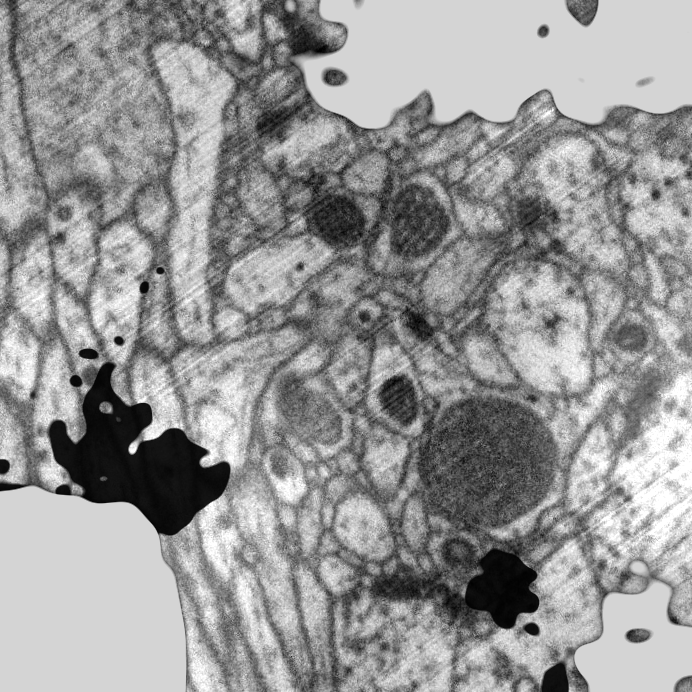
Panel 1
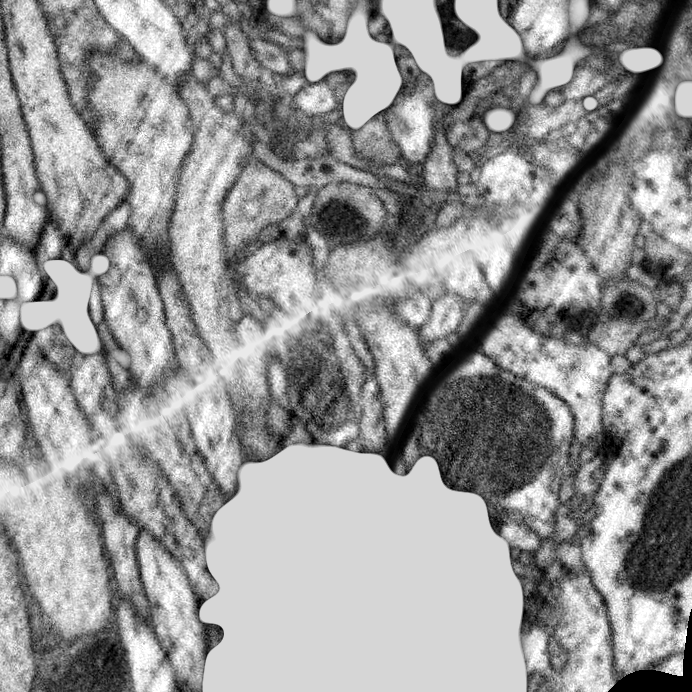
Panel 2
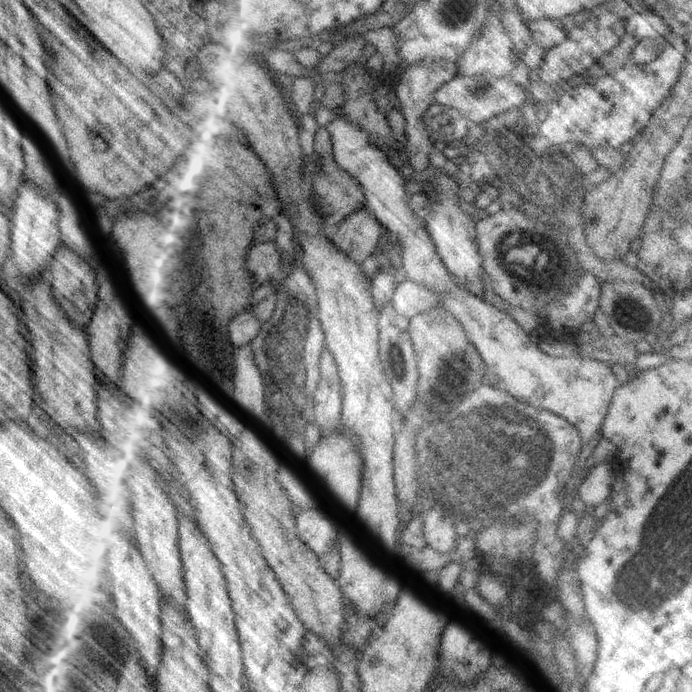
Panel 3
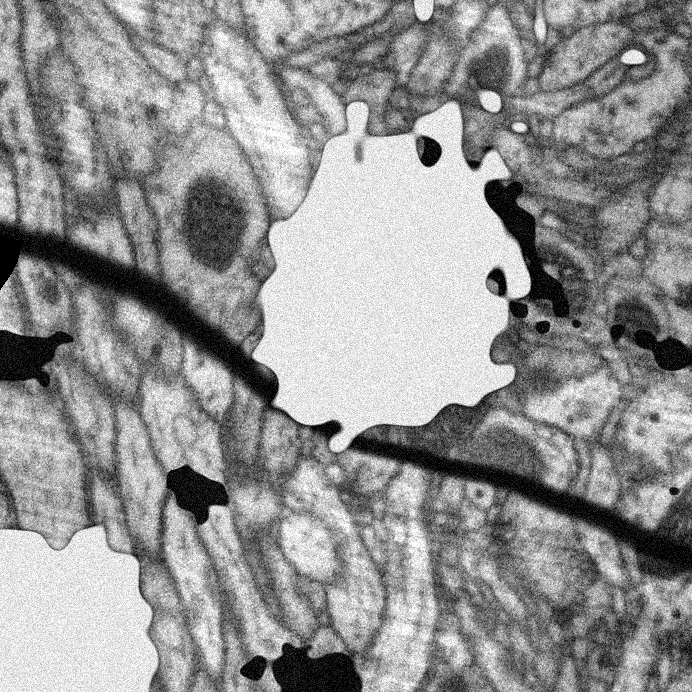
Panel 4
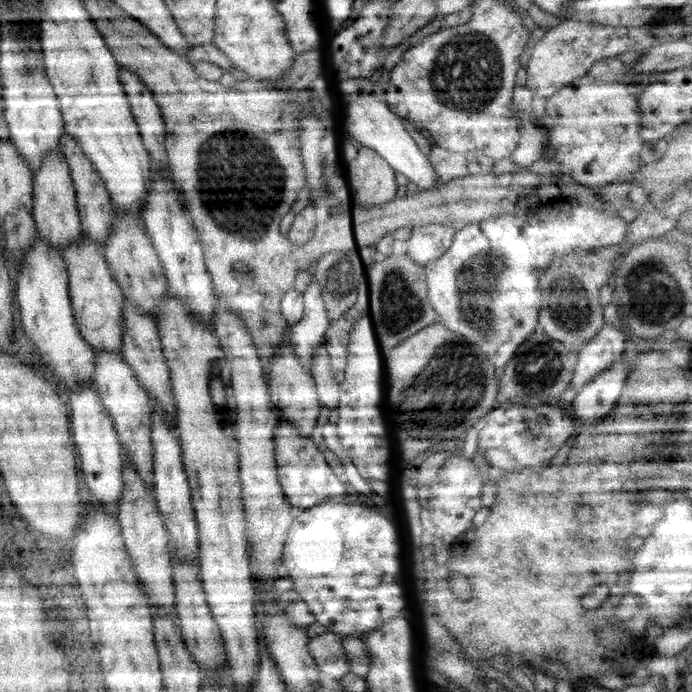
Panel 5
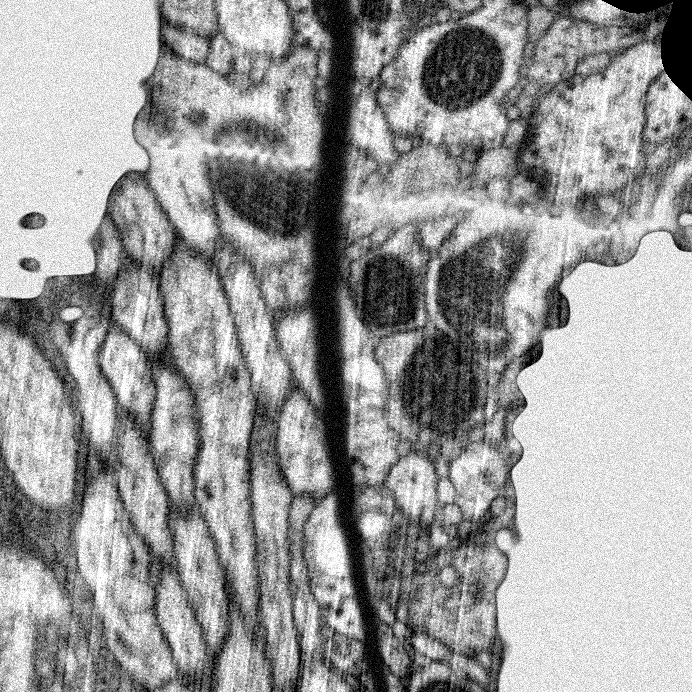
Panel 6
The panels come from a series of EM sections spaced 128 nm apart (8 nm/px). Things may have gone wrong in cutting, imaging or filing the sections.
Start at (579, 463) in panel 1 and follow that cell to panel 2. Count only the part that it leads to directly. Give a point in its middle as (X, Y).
(577, 373)

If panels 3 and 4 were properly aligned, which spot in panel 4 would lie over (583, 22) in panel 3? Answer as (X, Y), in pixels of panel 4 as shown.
(582, 32)

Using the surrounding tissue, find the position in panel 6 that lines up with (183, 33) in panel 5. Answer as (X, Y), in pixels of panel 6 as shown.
(179, 33)

